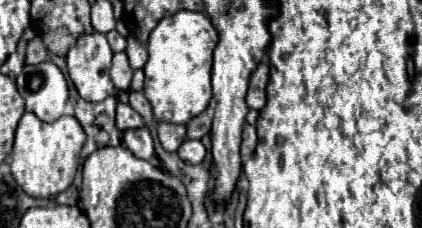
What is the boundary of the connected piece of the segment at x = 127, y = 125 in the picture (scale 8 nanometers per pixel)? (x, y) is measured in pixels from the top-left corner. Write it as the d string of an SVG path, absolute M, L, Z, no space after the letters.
M119 103L117 105L117 129L127 131L127 129L141 129L145 123L141 121L139 113L133 111L129 105Z

